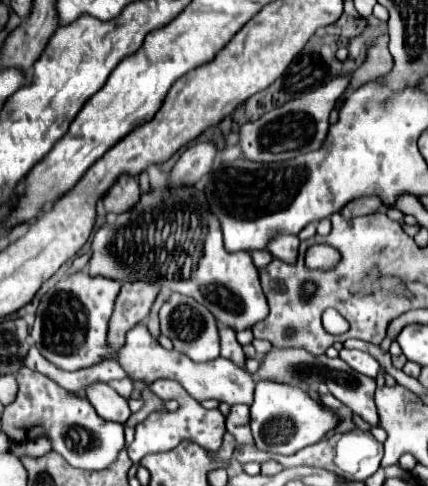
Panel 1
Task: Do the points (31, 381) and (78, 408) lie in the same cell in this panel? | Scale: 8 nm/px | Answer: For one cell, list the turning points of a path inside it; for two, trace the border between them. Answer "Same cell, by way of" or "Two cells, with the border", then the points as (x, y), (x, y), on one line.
Same cell, by way of (50, 403)

